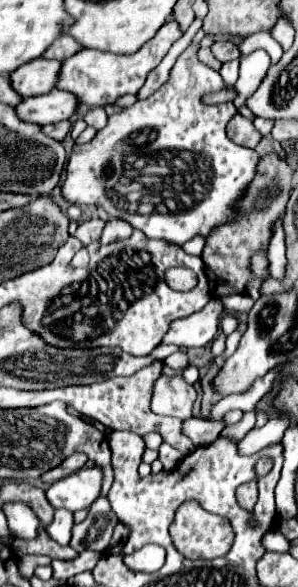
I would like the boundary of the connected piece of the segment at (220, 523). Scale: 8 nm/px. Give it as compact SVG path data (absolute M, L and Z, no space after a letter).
M186 501L176 511L169 533L175 547L189 559L215 559L225 555L233 545L233 527L225 517L205 511L197 501Z

